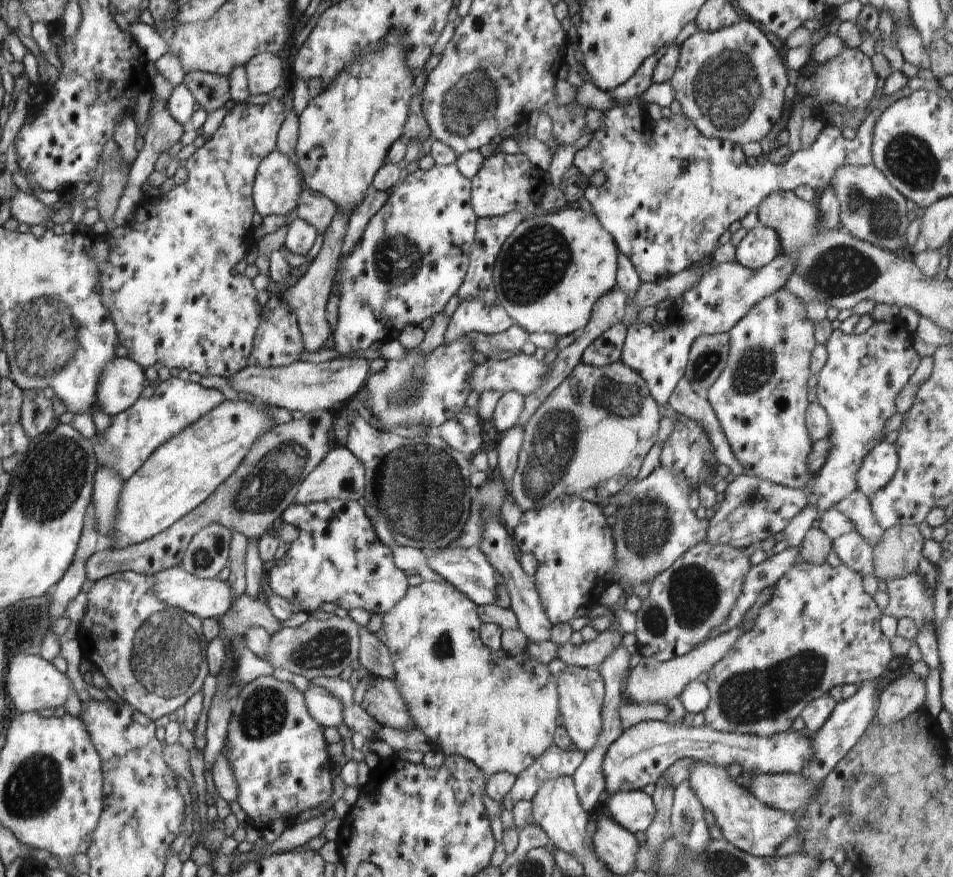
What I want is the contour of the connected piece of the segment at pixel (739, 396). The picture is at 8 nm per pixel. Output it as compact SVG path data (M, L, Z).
M788 289L777 290L761 298L727 333L730 341L727 363L708 389L707 399L720 421L730 448L742 465L744 475L762 477L775 485L804 488L813 477L807 465L813 441L808 434L805 418L809 404L807 380L811 376L810 355L818 344L805 304Z

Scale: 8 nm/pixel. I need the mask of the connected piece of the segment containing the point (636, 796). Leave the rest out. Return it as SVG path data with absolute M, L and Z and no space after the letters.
M641 789L622 792L616 790L613 795L605 795L606 806L614 819L628 832L644 832L652 824L655 804L652 797Z

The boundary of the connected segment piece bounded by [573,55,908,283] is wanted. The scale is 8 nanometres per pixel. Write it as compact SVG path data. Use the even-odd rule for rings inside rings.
M649 56L642 61L640 68L624 83L608 92L613 105L605 112L601 125L593 132L588 145L576 151L573 165L584 174L592 176L594 172L604 172L606 180L602 186L588 185L584 196L590 202L591 212L600 224L612 235L620 253L630 259L642 283L657 283L668 280L674 274L700 262L706 256L713 256L718 239L732 222L742 220L757 206L765 196L776 191L793 191L801 186L822 190L829 184L834 171L846 165L846 156L854 156L860 148L860 158L854 158L856 164L870 162L870 132L880 115L889 107L890 96L902 90L908 78L902 71L892 71L885 79L882 95L873 105L871 112L859 124L854 139L842 137L840 125L826 123L810 148L800 148L790 155L784 164L777 165L770 160L763 164L748 165L742 147L732 141L706 138L694 126L694 123L681 113L670 115L667 119L655 121L640 100L646 86L653 82L653 72L658 58Z

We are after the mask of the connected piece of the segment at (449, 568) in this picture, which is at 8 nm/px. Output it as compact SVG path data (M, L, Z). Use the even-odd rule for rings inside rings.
M452 545L443 549L426 552L428 566L454 585L477 605L496 604L496 569L489 564L486 555L477 546L461 547Z

